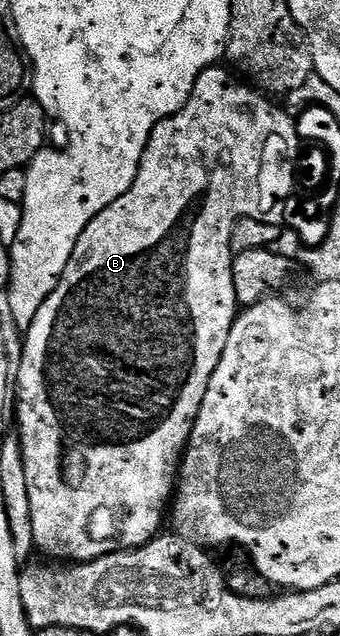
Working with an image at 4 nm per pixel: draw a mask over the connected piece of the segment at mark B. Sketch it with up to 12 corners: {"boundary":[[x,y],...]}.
{"boundary":[[216,64],[25,332],[35,550],[164,529],[294,117]]}

